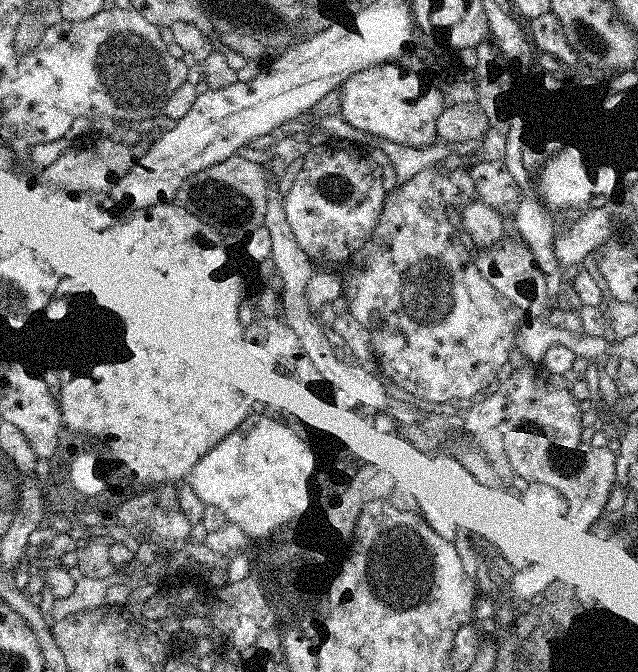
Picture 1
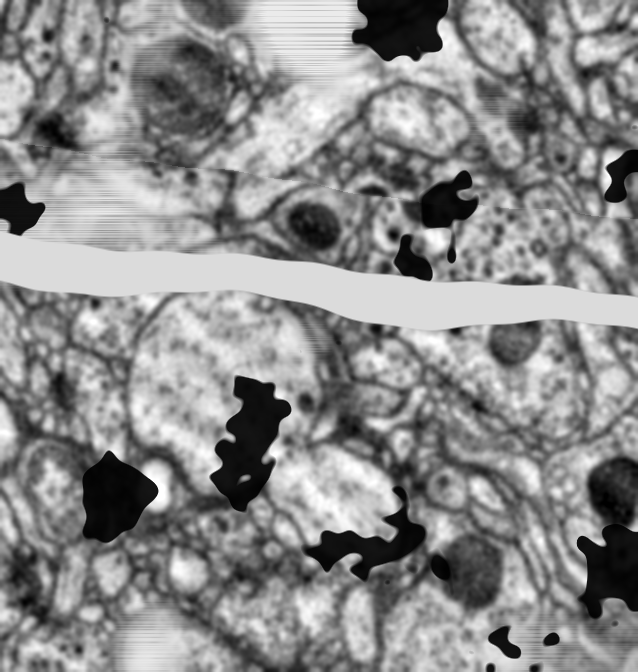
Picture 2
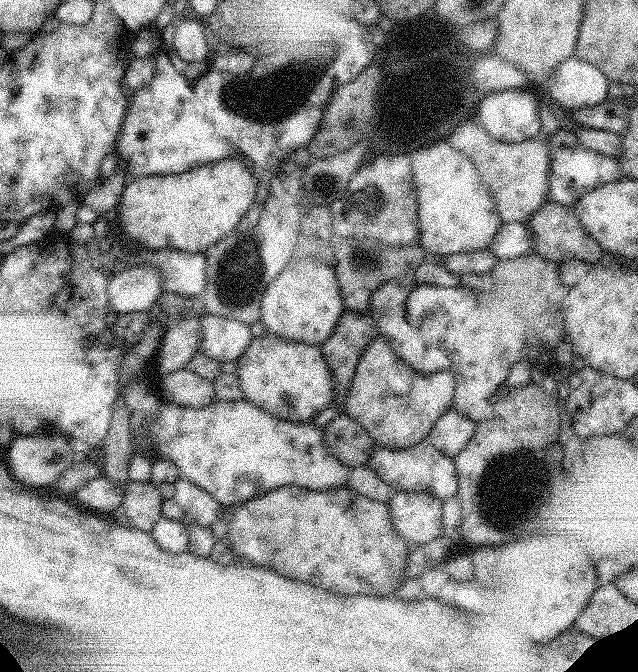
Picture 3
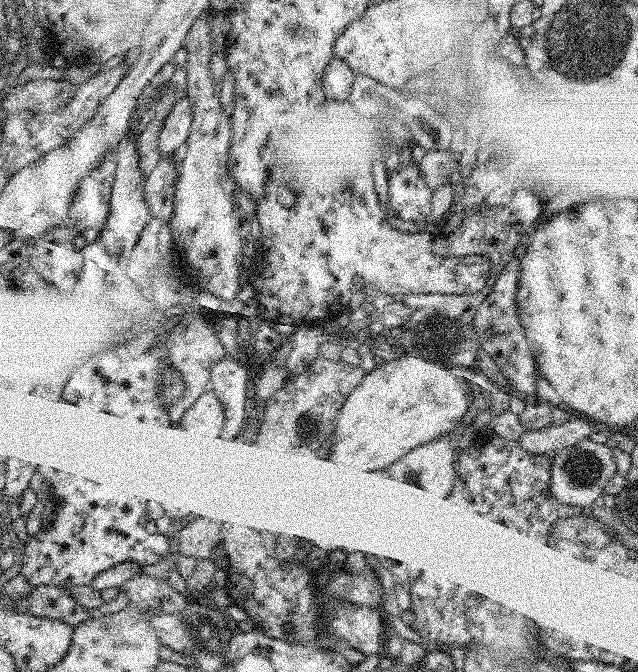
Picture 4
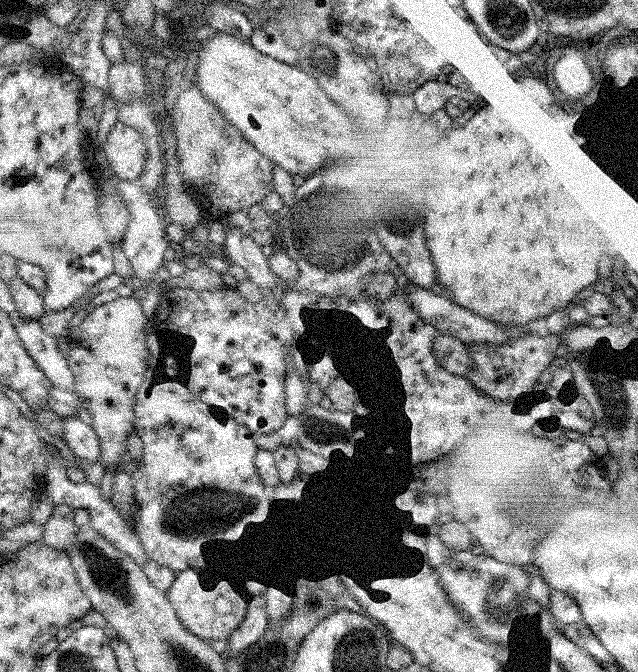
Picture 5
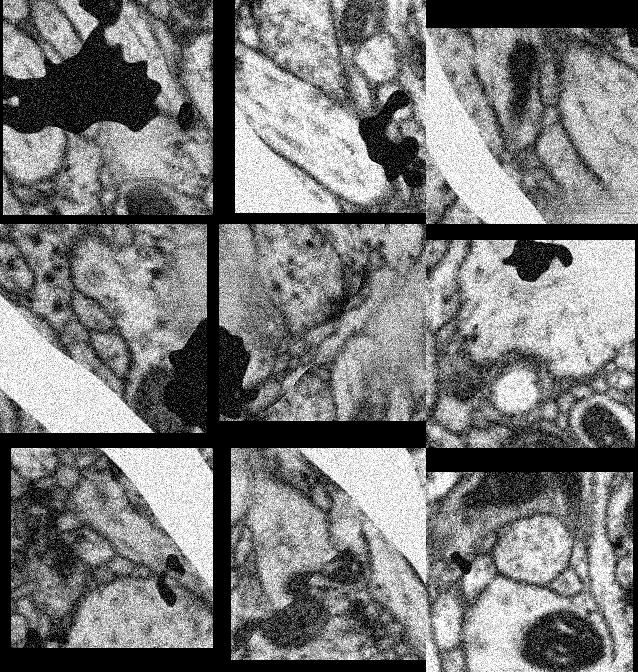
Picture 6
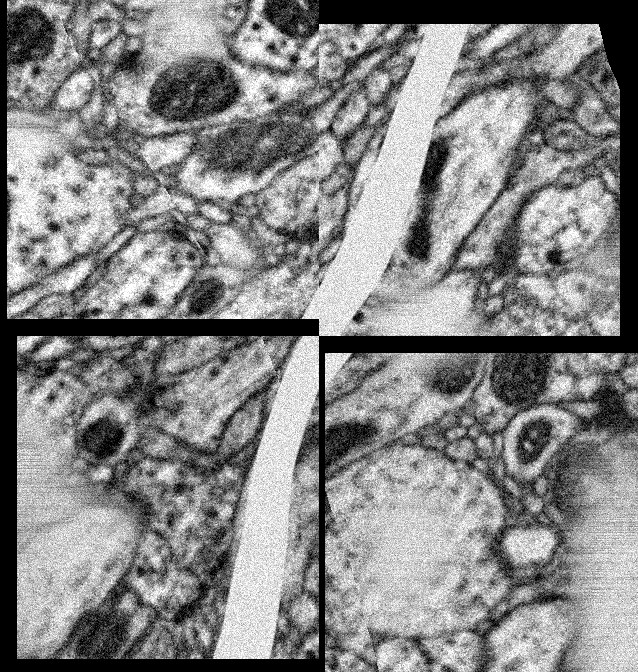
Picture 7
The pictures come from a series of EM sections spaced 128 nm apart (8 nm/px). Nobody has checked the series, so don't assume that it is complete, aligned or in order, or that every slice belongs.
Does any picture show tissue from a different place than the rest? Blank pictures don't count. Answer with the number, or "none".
3

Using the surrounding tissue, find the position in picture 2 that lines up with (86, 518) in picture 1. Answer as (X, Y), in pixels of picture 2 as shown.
(156, 524)

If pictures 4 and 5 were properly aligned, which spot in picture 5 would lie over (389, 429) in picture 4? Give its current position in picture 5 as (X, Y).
(303, 109)

